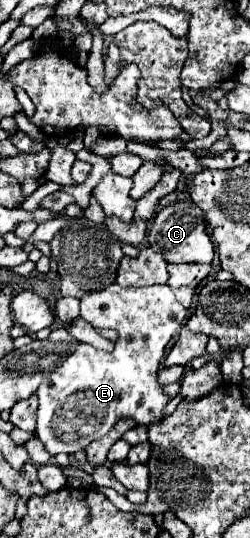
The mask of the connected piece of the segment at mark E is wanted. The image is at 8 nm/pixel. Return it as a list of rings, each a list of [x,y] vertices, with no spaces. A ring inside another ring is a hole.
[[[117,283],[105,287],[103,291],[91,291],[81,301],[81,319],[89,321],[95,329],[115,329],[119,341],[111,353],[99,351],[87,343],[79,343],[77,351],[65,359],[65,363],[49,373],[39,391],[39,409],[37,409],[37,437],[51,455],[57,453],[77,453],[85,449],[91,441],[101,439],[119,419],[133,417],[137,425],[151,425],[163,419],[163,409],[169,403],[163,385],[157,381],[159,363],[163,359],[165,347],[171,337],[183,327],[187,309],[175,299],[175,293],[169,285],[151,285],[151,287],[119,287]]]

